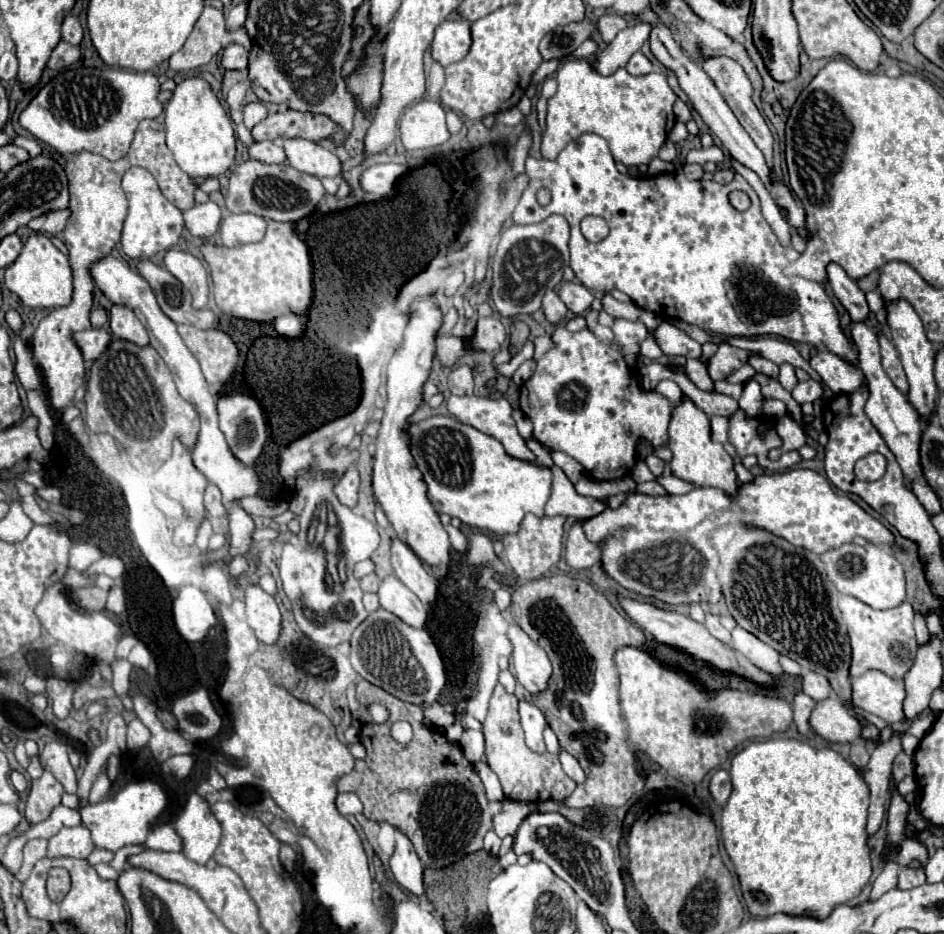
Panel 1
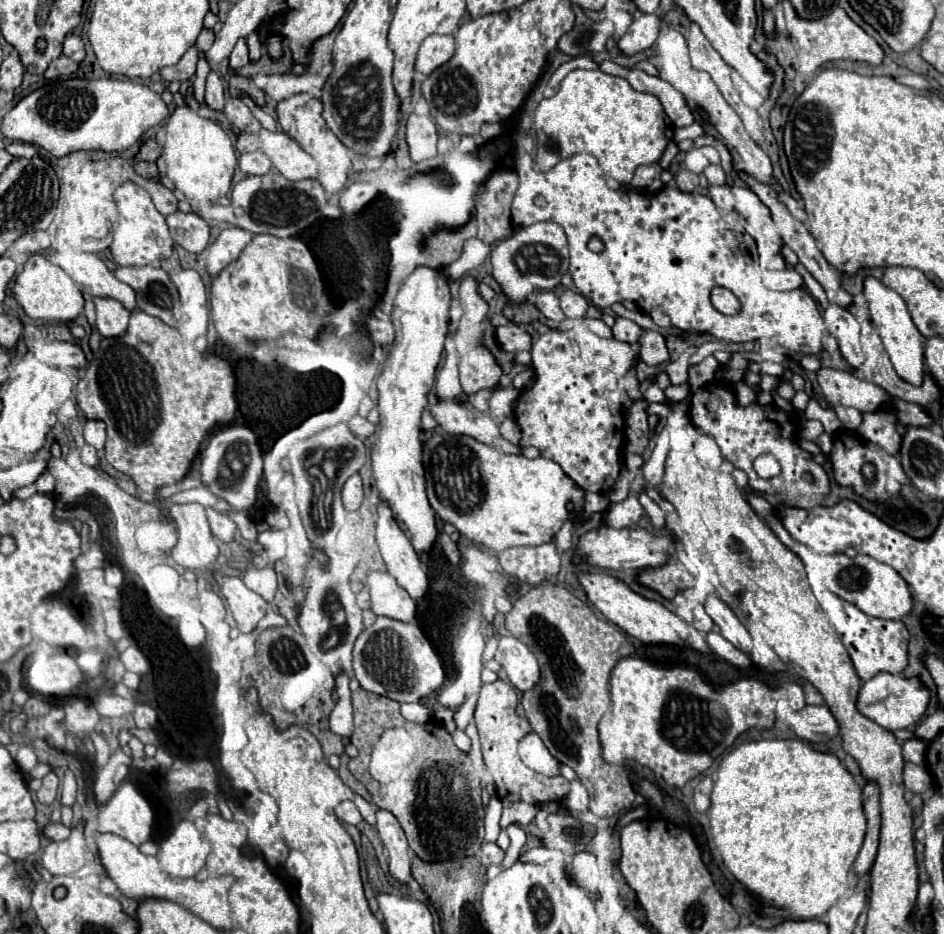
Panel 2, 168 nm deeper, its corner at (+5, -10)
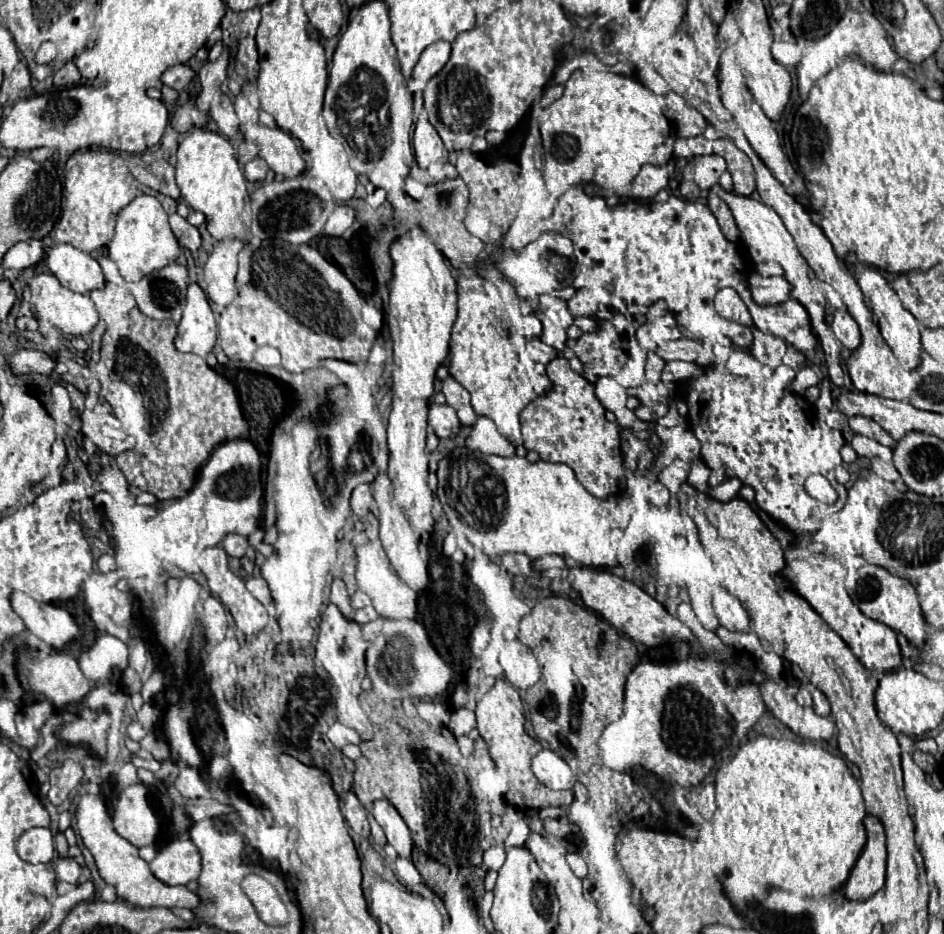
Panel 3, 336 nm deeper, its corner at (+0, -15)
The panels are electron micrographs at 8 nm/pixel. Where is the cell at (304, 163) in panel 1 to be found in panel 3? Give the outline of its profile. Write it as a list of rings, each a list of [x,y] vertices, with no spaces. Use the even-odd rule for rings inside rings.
[[[260,124],[242,126],[244,140],[258,146],[258,156],[280,178],[296,178],[304,172],[304,158],[292,136],[280,128],[266,128]]]

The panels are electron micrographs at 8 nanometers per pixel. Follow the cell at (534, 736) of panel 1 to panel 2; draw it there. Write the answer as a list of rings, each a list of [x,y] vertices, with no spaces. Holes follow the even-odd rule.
[[[529,733],[519,743],[519,757],[521,761],[543,775],[559,775],[559,761],[549,753],[545,743],[537,733]]]

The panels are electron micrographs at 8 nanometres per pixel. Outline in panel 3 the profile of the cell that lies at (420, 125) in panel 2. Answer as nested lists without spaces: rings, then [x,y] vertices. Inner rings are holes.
[[[418,118],[412,144],[414,144],[414,152],[416,152],[416,162],[420,168],[428,168],[430,162],[442,160],[446,154],[444,142],[440,140],[436,128],[428,122],[428,118]]]

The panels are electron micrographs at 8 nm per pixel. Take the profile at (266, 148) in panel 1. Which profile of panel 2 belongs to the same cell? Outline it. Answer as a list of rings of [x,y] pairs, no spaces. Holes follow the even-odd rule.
[[[253,151],[239,157],[239,167],[245,175],[265,175],[271,169],[271,163],[267,163],[267,157],[261,151]]]

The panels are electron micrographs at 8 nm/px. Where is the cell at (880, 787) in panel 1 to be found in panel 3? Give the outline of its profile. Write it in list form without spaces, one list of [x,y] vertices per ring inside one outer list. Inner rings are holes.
[[[872,816],[864,818],[864,828],[868,832],[868,842],[842,888],[842,894],[852,900],[866,900],[884,888],[886,832]]]

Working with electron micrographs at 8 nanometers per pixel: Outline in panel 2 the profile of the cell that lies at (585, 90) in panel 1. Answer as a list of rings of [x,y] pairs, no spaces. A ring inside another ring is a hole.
[[[599,69],[571,71],[563,81],[559,91],[543,99],[535,109],[535,129],[537,129],[537,167],[541,171],[553,169],[559,161],[573,157],[575,153],[591,153],[607,177],[613,177],[619,183],[629,183],[639,165],[657,163],[673,139],[673,127],[655,95],[635,91],[627,79],[607,75]]]

